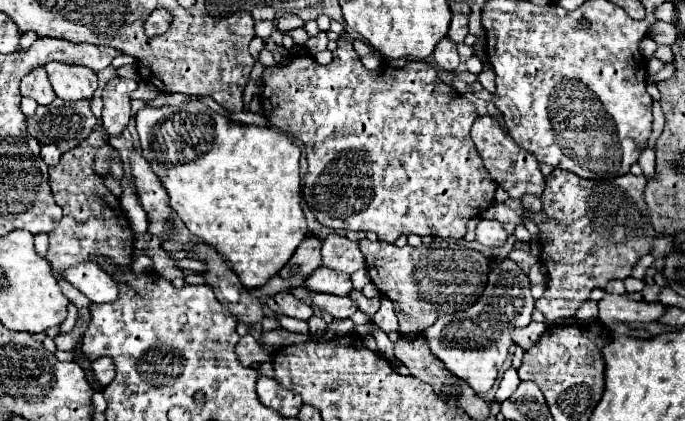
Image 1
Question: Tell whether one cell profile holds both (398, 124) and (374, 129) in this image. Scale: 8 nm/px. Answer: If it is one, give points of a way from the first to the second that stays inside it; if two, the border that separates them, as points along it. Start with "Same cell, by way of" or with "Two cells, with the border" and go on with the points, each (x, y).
Same cell, by way of (385, 112)

